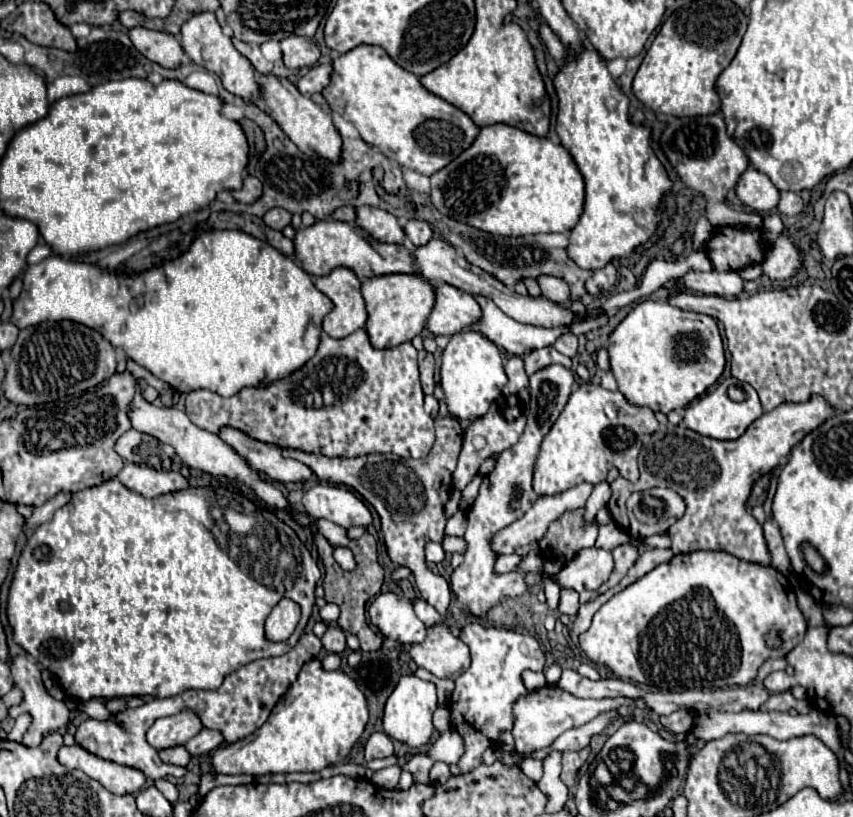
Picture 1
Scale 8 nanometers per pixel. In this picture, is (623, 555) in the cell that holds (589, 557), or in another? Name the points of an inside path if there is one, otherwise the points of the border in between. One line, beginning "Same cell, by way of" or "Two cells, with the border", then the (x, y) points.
Two cells, with the border (596, 592), (600, 589), (600, 586), (603, 586), (610, 579), (610, 576), (614, 571), (615, 564), (612, 551)

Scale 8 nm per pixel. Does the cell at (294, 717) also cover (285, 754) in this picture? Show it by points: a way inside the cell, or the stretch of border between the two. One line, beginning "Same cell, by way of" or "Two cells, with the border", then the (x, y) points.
Same cell, by way of (300, 737)

